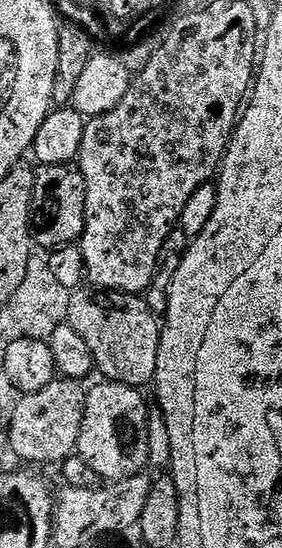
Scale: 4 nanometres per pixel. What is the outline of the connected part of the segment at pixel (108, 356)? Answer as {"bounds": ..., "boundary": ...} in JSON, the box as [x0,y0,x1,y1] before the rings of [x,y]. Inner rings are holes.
{"bounds":[66,289,162,388],"boundary":[[[76,289],[69,294],[66,323],[82,337],[92,354],[95,370],[101,371],[105,380],[113,383],[125,383],[131,387],[147,388],[156,377],[158,365],[158,345],[162,326],[158,315],[148,308],[148,303],[140,295],[131,295],[125,291],[105,291],[103,289]]]}

